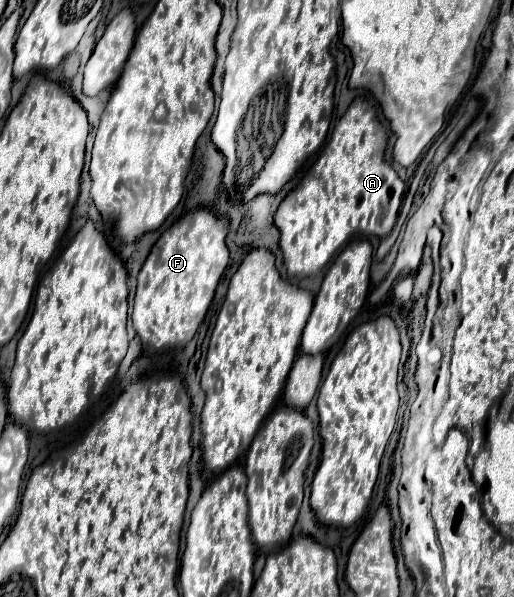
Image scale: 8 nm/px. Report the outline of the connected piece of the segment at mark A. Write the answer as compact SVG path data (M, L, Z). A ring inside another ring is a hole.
M354 99L348 111L336 123L330 141L322 149L318 161L300 179L300 183L282 199L274 215L274 223L280 229L280 249L284 253L284 265L288 275L318 273L338 253L338 247L342 247L350 239L350 235L357 231L365 231L366 235L371 234L376 237L386 237L392 231L406 185L400 181L396 171L384 161L386 145L388 145L388 135L382 123L376 119L372 105L364 99Z

